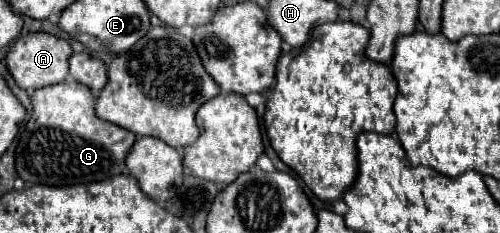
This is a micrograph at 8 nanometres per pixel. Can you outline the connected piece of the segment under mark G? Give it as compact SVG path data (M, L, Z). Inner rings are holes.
M76 79L48 85L32 93L34 113L26 123L16 147L16 171L26 187L34 185L78 185L126 175L126 155L136 135L96 117L96 95L80 87Z

